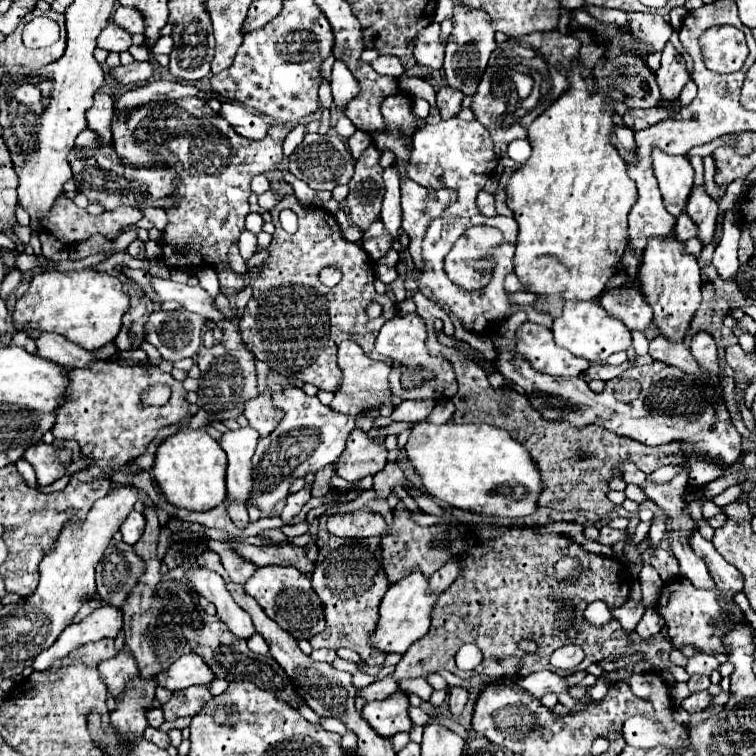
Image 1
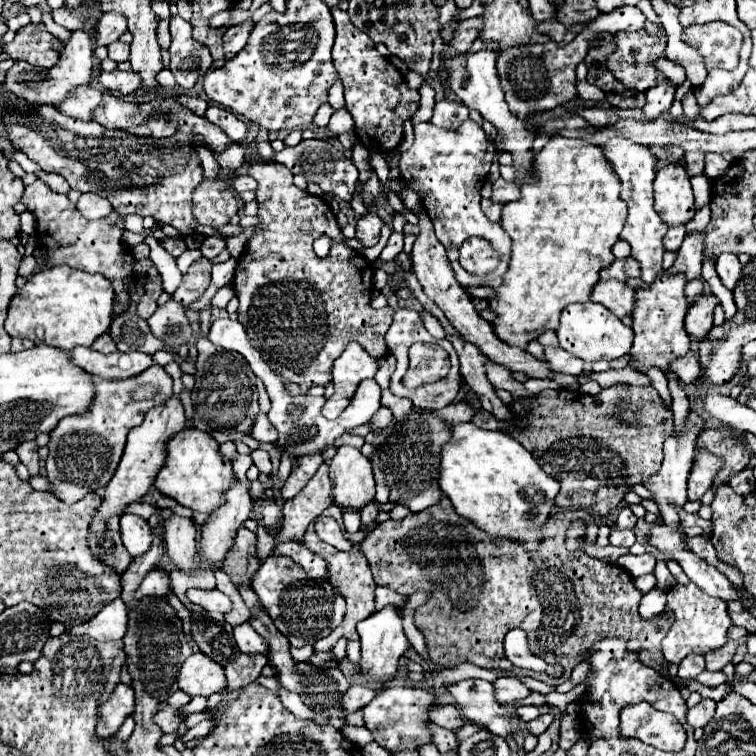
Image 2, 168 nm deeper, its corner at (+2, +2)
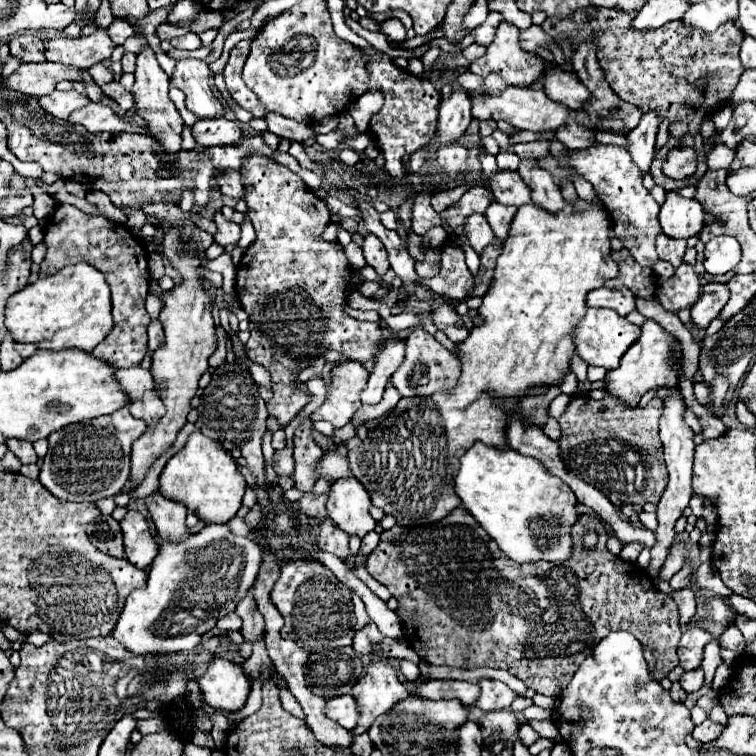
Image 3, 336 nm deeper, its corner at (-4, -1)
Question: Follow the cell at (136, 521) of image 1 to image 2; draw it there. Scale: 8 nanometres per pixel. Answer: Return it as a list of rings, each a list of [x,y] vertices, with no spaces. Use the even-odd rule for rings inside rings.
[[[125,514],[121,518],[121,540],[133,558],[145,554],[153,542],[153,534],[147,520],[135,514]]]

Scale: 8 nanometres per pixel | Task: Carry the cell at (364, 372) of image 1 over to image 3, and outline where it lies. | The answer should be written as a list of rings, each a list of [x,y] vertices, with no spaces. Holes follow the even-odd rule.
[[[351,359],[339,367],[333,367],[331,377],[333,377],[331,397],[325,399],[325,403],[311,415],[311,419],[313,421],[325,419],[335,427],[343,427],[361,407],[359,393],[369,379],[369,371],[363,367],[363,363]]]

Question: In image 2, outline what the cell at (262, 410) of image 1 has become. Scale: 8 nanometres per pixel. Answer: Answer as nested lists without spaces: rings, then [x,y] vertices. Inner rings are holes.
[[[263,412],[257,416],[257,422],[255,422],[255,426],[253,426],[251,436],[253,436],[255,440],[259,440],[259,442],[271,442],[271,444],[277,442],[277,432],[275,432],[273,424],[267,420],[267,416],[265,416]]]

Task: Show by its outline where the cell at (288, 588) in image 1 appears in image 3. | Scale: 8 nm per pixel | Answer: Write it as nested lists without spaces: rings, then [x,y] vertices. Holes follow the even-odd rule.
[[[287,561],[281,567],[281,575],[275,581],[271,591],[273,605],[281,611],[285,625],[281,635],[285,639],[295,641],[305,651],[325,651],[335,647],[351,645],[353,641],[353,627],[355,627],[355,613],[351,591],[337,581],[337,577],[317,561]]]

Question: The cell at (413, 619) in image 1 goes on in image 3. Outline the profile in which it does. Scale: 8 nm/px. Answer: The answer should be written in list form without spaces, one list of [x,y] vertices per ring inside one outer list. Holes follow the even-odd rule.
[[[373,643],[373,655],[375,661],[367,665],[365,675],[361,675],[351,689],[361,713],[353,733],[365,733],[381,713],[389,711],[397,701],[409,695],[405,683],[399,681],[397,669],[383,655],[381,643]]]

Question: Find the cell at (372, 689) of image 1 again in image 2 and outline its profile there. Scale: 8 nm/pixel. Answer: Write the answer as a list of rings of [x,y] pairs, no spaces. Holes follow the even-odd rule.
[[[355,684],[355,686],[351,686],[345,694],[343,694],[343,698],[341,698],[341,708],[347,712],[347,714],[351,714],[351,712],[355,712],[355,710],[361,710],[361,708],[365,708],[373,698],[375,698],[375,690],[371,690],[371,688],[367,688],[367,686],[363,686],[363,684]]]

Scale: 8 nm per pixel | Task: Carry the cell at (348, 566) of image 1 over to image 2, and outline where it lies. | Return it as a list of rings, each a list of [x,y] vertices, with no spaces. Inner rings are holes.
[[[315,522],[309,524],[309,528],[307,528],[305,536],[303,536],[303,542],[305,542],[305,546],[307,546],[311,552],[315,552],[315,554],[319,554],[319,556],[323,556],[323,558],[327,560],[327,564],[329,564],[329,566],[327,566],[327,568],[329,568],[329,570],[327,570],[327,578],[331,578],[331,584],[335,584],[335,588],[339,588],[339,592],[341,592],[341,594],[345,596],[345,600],[347,600],[347,610],[345,610],[343,622],[341,622],[327,638],[317,640],[317,642],[315,642],[315,650],[331,650],[331,648],[337,644],[337,640],[339,640],[341,636],[345,636],[347,640],[359,640],[357,630],[355,630],[355,624],[357,624],[359,620],[371,616],[371,614],[373,614],[373,608],[375,608],[375,604],[373,604],[375,582],[373,582],[373,576],[371,576],[367,558],[363,556],[363,552],[355,550],[355,544],[353,544],[353,548],[351,548],[349,552],[341,552],[341,550],[329,546],[329,544],[325,544],[325,542],[315,534]]]

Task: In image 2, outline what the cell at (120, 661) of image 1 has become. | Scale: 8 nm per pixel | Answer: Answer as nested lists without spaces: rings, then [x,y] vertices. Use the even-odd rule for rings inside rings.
[[[119,684],[115,688],[111,700],[107,704],[103,704],[99,710],[101,710],[101,720],[97,724],[97,736],[101,740],[107,740],[113,734],[117,734],[123,720],[133,714],[133,710],[135,710],[133,690],[127,688],[125,684]]]

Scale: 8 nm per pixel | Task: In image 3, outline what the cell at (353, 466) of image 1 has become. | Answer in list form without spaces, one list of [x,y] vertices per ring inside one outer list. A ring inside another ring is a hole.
[[[353,475],[339,479],[331,485],[329,501],[327,501],[327,513],[333,519],[333,523],[347,531],[349,535],[363,537],[365,533],[375,529],[375,521],[369,515],[371,499],[365,487],[353,479]]]

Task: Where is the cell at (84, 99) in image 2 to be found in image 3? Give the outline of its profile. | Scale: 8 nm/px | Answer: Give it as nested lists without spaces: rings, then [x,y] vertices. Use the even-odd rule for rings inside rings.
[[[53,91],[51,95],[45,95],[45,97],[39,97],[39,103],[45,111],[49,111],[53,117],[59,117],[59,119],[69,119],[69,115],[75,111],[75,109],[81,109],[89,103],[91,99],[87,99],[85,95],[77,93],[77,91]]]

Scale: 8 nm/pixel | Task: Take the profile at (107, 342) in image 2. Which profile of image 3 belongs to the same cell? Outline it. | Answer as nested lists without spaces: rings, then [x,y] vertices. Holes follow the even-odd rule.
[[[61,203],[55,207],[49,225],[45,227],[47,255],[41,261],[41,271],[59,271],[65,265],[85,261],[103,271],[111,287],[113,297],[113,329],[93,349],[93,357],[109,363],[115,369],[139,365],[147,351],[147,325],[151,317],[145,311],[145,297],[149,289],[147,253],[143,253],[141,241],[135,239],[123,225],[113,223],[101,215],[89,215],[75,205]]]

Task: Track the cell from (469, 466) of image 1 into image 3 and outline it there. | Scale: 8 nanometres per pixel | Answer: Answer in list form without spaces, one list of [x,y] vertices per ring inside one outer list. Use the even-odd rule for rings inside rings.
[[[473,443],[467,453],[461,457],[461,467],[459,467],[459,473],[455,477],[455,493],[459,495],[459,499],[463,501],[463,507],[475,517],[475,521],[495,539],[495,543],[499,545],[499,549],[513,561],[517,563],[531,563],[531,561],[539,561],[539,559],[545,559],[545,561],[551,561],[551,563],[561,563],[565,559],[571,557],[571,525],[577,521],[577,511],[575,511],[575,505],[577,505],[577,499],[573,495],[573,491],[567,487],[567,483],[563,483],[559,477],[555,475],[549,475],[549,471],[545,471],[545,467],[539,463],[539,459],[531,459],[527,455],[521,455],[519,451],[513,451],[511,447],[489,447],[485,443]]]

